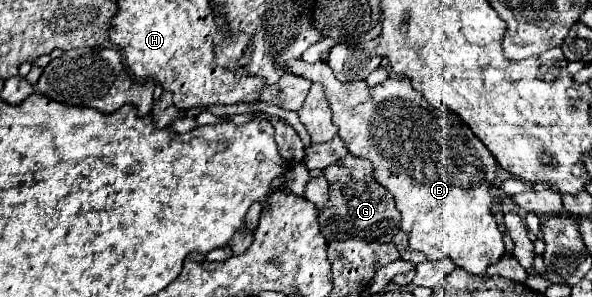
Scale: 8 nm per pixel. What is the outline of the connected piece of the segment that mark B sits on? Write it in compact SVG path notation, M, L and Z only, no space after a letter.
M292 60L284 64L286 72L304 76L312 82L320 82L326 88L332 120L338 126L338 136L346 142L346 148L374 164L374 178L392 192L396 208L402 214L402 232L410 234L410 248L426 254L428 260L450 258L458 268L470 274L484 276L486 268L500 262L504 256L502 232L492 216L492 184L498 164L490 150L472 134L458 114L448 108L436 108L416 92L408 78L388 78L386 82L368 88L366 82L340 82L326 62L302 62Z

